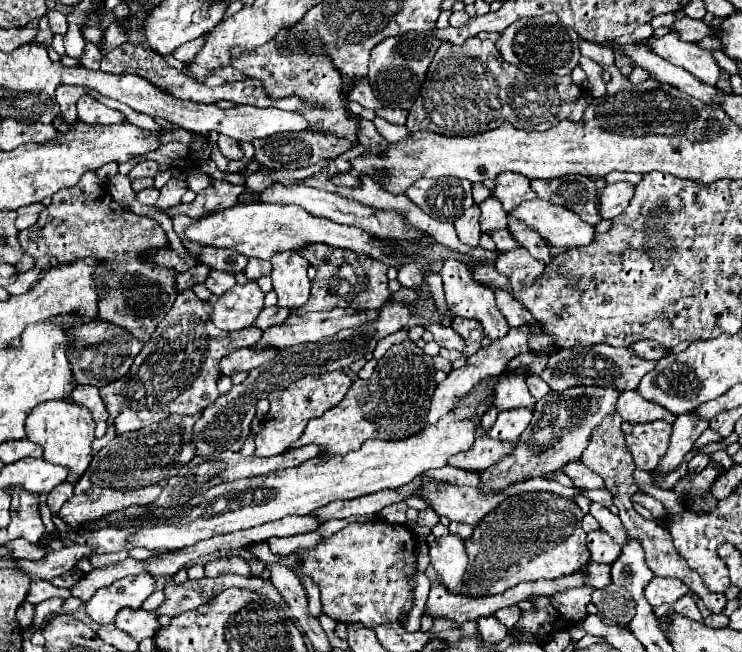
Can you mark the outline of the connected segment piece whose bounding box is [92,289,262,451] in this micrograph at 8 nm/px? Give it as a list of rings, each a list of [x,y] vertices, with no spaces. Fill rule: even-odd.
[[[192,289],[180,293],[172,309],[158,323],[158,329],[150,337],[150,341],[146,341],[144,349],[134,359],[126,377],[112,381],[110,385],[100,389],[100,397],[110,411],[110,429],[102,439],[96,439],[92,443],[94,451],[100,451],[104,445],[108,445],[114,439],[116,435],[114,419],[124,407],[194,415],[218,399],[220,393],[216,389],[216,381],[218,381],[220,359],[236,349],[254,345],[258,341],[258,335],[262,335],[262,331],[216,329],[214,323],[210,321],[210,311],[212,311],[210,305],[206,301],[200,301]]]

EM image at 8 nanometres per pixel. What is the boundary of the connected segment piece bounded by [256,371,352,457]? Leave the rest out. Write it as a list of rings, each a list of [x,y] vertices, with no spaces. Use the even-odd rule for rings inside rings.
[[[332,371],[320,377],[302,377],[300,381],[294,381],[286,389],[272,391],[267,396],[270,409],[264,417],[263,429],[256,435],[256,455],[258,457],[270,457],[286,451],[292,441],[296,441],[302,435],[302,429],[306,423],[314,417],[320,417],[326,409],[338,405],[342,397],[346,395],[348,387],[352,385],[350,377],[346,377],[342,371]]]

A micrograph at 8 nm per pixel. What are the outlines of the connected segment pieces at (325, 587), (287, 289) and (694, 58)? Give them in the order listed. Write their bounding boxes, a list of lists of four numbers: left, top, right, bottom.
[[298,519,414,627],[272,251,310,309],[644,31,720,85]]

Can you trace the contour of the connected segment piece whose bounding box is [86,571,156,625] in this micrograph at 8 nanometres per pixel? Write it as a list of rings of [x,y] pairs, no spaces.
[[[150,571],[130,575],[114,581],[110,587],[102,587],[88,601],[86,609],[96,625],[110,625],[120,609],[138,609],[154,593],[156,579]]]

